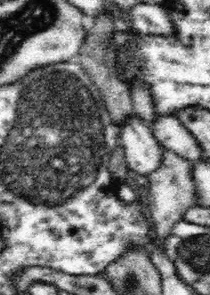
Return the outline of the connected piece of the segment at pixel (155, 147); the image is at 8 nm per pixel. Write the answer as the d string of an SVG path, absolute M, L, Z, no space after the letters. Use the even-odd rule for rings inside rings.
M133 115L118 126L118 139L123 146L128 169L147 176L161 165L162 145L153 135L152 129L138 118L138 115Z

